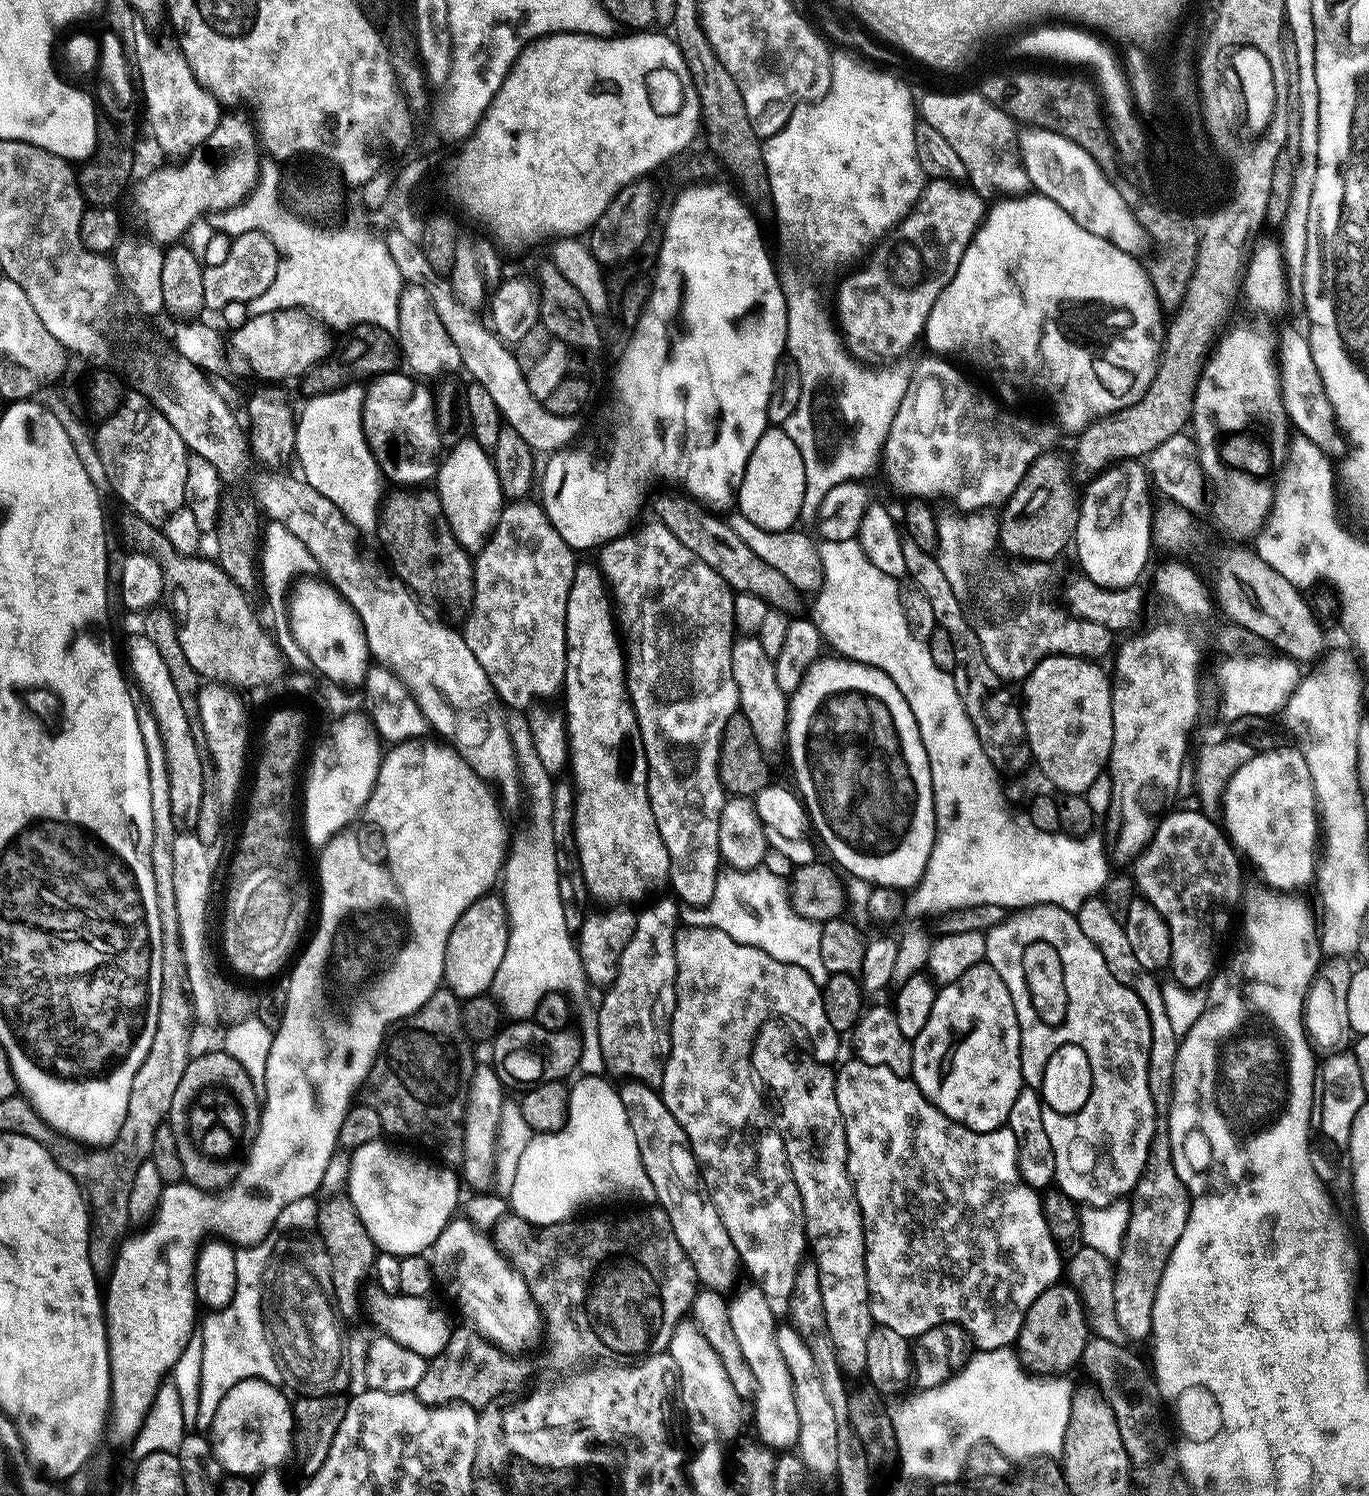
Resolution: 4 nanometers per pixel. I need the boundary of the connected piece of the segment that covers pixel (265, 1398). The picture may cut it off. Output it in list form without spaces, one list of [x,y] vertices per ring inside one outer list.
[[[243,1380],[224,1395],[222,1402],[218,1402],[218,1410],[214,1414],[210,1429],[210,1443],[216,1461],[225,1473],[256,1478],[263,1473],[283,1469],[288,1456],[290,1460],[294,1452],[292,1404],[279,1392],[280,1390],[277,1385],[267,1384],[265,1380]]]

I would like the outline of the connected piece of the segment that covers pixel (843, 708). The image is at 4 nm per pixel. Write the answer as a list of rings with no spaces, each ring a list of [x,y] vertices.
[[[821,658],[809,665],[790,696],[786,753],[792,758],[792,770],[800,786],[798,795],[808,809],[811,827],[820,835],[819,843],[828,847],[831,859],[849,877],[869,880],[872,886],[911,890],[920,883],[936,837],[926,746],[922,746],[918,722],[914,722],[906,698],[902,698],[902,690],[881,668],[847,658],[835,659]]]

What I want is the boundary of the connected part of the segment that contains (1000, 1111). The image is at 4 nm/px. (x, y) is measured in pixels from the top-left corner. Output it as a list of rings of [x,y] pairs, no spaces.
[[[981,962],[970,966],[962,978],[954,982],[943,985],[937,991],[934,998],[934,1010],[930,1010],[930,1018],[926,1018],[926,1026],[922,1026],[922,1034],[918,1034],[912,1041],[912,1075],[911,1079],[915,1080],[916,1085],[922,1090],[925,1098],[931,1102],[933,1108],[942,1110],[954,1122],[964,1124],[970,1130],[975,1132],[993,1132],[996,1128],[1003,1128],[1008,1123],[1010,1106],[1014,1106],[1014,1098],[1018,1098],[1022,1087],[1022,1077],[1020,1075],[1020,1027],[1018,1018],[1014,1014],[1014,1002],[1010,998],[1010,990],[1006,990],[1006,982],[1002,982],[1002,974],[994,970],[986,962]]]

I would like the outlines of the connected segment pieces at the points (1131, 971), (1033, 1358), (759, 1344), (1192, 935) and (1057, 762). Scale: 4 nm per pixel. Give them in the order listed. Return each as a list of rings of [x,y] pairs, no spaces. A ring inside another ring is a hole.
[[[1103,898],[1085,900],[1084,905],[1074,915],[1078,926],[1082,926],[1082,934],[1086,934],[1090,942],[1094,942],[1098,954],[1102,954],[1102,962],[1106,962],[1106,966],[1112,969],[1114,978],[1122,981],[1130,990],[1134,990],[1134,994],[1138,994],[1138,998],[1146,1006],[1146,1014],[1150,1018],[1150,1062],[1148,1064],[1176,1064],[1181,1037],[1176,1036],[1170,1026],[1170,1018],[1162,1002],[1161,981],[1155,980],[1157,977],[1151,971],[1144,971],[1139,967],[1137,955],[1130,946],[1123,923],[1116,920],[1114,914],[1110,914],[1110,906],[1106,906]]]
[[[1057,1282],[1051,1288],[1046,1289],[1030,1306],[1026,1318],[1022,1322],[1022,1330],[1018,1334],[1014,1345],[1014,1351],[1020,1360],[1020,1367],[1029,1373],[1041,1378],[1060,1378],[1071,1370],[1075,1364],[1079,1365],[1084,1359],[1084,1353],[1089,1347],[1090,1324],[1086,1319],[1086,1309],[1082,1303],[1082,1297],[1076,1293],[1075,1287],[1064,1282]]]
[[[747,1287],[728,1300],[728,1313],[734,1336],[738,1338],[738,1347],[742,1349],[742,1358],[746,1358],[746,1366],[750,1366],[756,1379],[754,1424],[763,1428],[798,1428],[798,1410],[794,1407],[790,1370],[786,1370],[786,1362],[782,1362],[782,1350],[778,1350],[778,1319],[772,1313],[773,1301],[760,1288]]]
[[[1169,811],[1157,823],[1152,841],[1130,868],[1139,895],[1151,902],[1169,928],[1172,939],[1171,979],[1187,988],[1199,988],[1209,983],[1207,980],[1216,964],[1216,947],[1220,944],[1219,924],[1227,922],[1228,911],[1242,900],[1241,857],[1237,849],[1228,839],[1225,829],[1212,821],[1211,815],[1195,811]]]
[[[1047,656],[1022,684],[1023,739],[1028,745],[1034,764],[1040,767],[1041,774],[1060,794],[1083,794],[1090,782],[1094,782],[1094,778],[1098,778],[1098,774],[1105,771],[1108,755],[1112,752],[1112,684],[1110,676],[1108,680],[1100,666],[1082,656]]]

